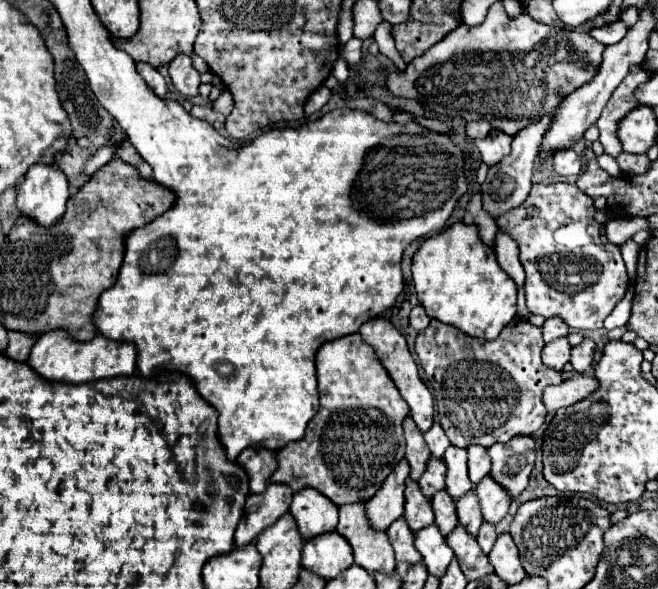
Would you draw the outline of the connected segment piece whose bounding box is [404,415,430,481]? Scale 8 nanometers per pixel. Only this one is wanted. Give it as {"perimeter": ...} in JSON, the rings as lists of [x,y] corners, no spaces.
{"perimeter":[[[410,415],[404,419],[404,437],[406,437],[406,459],[410,463],[410,477],[418,481],[426,469],[426,461],[430,453],[428,453],[428,445],[424,445],[424,437],[420,429],[416,429],[416,423],[412,421]]]}

